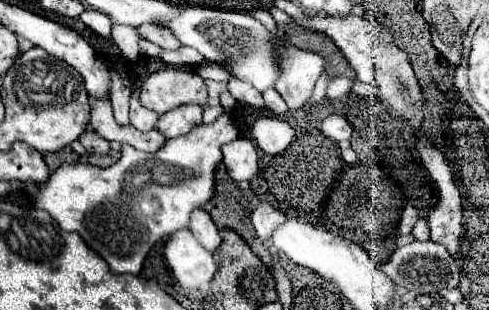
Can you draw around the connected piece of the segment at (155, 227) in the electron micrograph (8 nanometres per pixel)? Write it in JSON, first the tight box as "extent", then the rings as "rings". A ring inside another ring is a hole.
{"extent":[32,114,238,274],"rings":[[[222,114],[214,124],[200,124],[198,128],[192,128],[192,130],[190,130],[188,134],[184,134],[184,136],[166,140],[166,144],[164,144],[156,154],[140,152],[140,150],[132,148],[130,144],[122,144],[120,160],[118,160],[116,164],[108,166],[108,168],[84,166],[84,164],[62,164],[62,166],[48,178],[48,182],[40,184],[40,190],[38,190],[38,194],[34,196],[32,202],[34,202],[34,208],[40,208],[40,210],[50,212],[50,216],[54,218],[54,222],[56,222],[60,228],[64,228],[66,232],[78,232],[78,234],[86,240],[86,244],[88,244],[92,250],[96,250],[96,252],[108,262],[108,266],[112,268],[114,274],[126,274],[126,272],[128,272],[128,274],[140,274],[142,264],[144,264],[144,258],[148,256],[150,248],[152,248],[158,240],[168,238],[168,236],[172,236],[174,232],[178,232],[178,230],[182,230],[182,228],[188,228],[188,224],[190,224],[190,212],[194,212],[194,208],[200,208],[200,206],[204,206],[206,202],[212,200],[212,196],[214,196],[214,192],[216,192],[216,168],[218,168],[220,162],[222,162],[220,146],[226,144],[226,142],[232,142],[232,140],[236,140],[236,138],[238,138],[238,128],[236,128],[236,124],[232,122],[232,118],[230,118],[228,114]]]}

